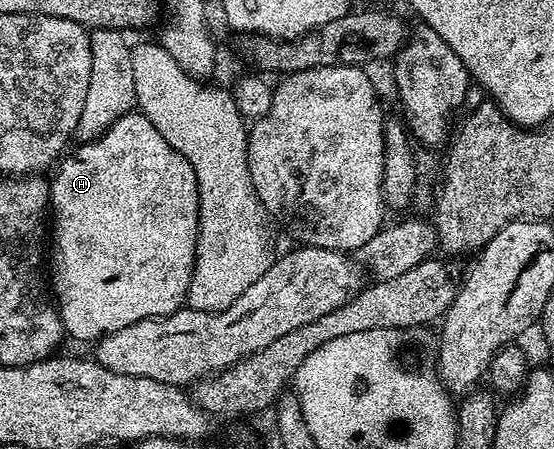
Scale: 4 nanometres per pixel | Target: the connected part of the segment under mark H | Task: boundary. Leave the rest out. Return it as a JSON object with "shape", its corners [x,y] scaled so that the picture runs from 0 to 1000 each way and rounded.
{"shape":[[[253,252],[215,261],[193,296],[130,336],[108,356],[103,392],[92,399],[92,648],[106,675],[110,664],[116,735],[139,755],[173,759],[244,715],[329,690],[341,664],[359,501],[352,376],[338,367],[338,350],[316,341]]]}

